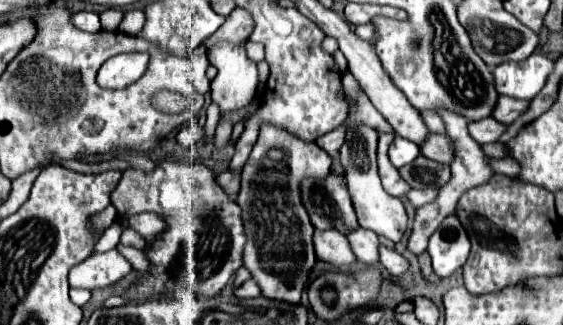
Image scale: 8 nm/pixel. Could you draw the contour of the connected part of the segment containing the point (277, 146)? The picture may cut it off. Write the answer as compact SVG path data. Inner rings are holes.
M264 122L260 126L258 140L242 170L240 192L236 196L236 204L242 210L242 222L244 222L244 234L246 234L242 262L244 262L244 268L258 282L260 294L268 300L282 300L288 304L300 302L300 294L302 294L308 270L316 262L316 254L312 246L314 226L302 204L300 186L302 186L302 180L306 178L326 178L330 174L330 166L332 166L332 158L322 148L318 148L314 142L300 142L298 138L288 136L288 132L282 132L270 122Z

